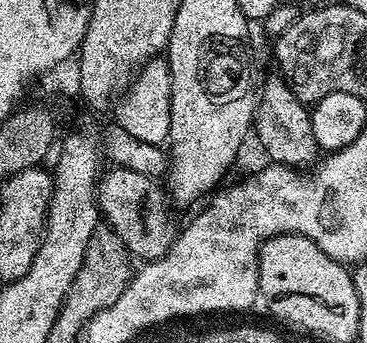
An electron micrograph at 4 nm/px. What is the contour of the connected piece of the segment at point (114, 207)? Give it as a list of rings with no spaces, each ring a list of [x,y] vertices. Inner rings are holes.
[[[113,166],[98,181],[97,207],[104,223],[113,228],[138,261],[148,262],[163,258],[172,247],[179,233],[179,224],[173,221],[174,209],[167,199],[167,192],[156,179],[144,176],[130,168]]]

